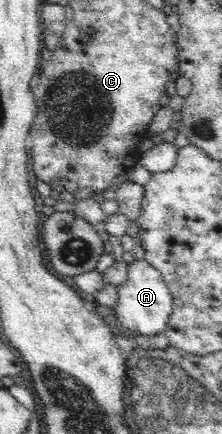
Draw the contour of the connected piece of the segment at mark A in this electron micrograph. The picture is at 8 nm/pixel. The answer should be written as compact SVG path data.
M134 260L127 271L126 281L117 287L118 299L113 310L122 327L134 331L138 339L146 341L149 335L165 331L173 308L173 299L162 275L146 260Z

